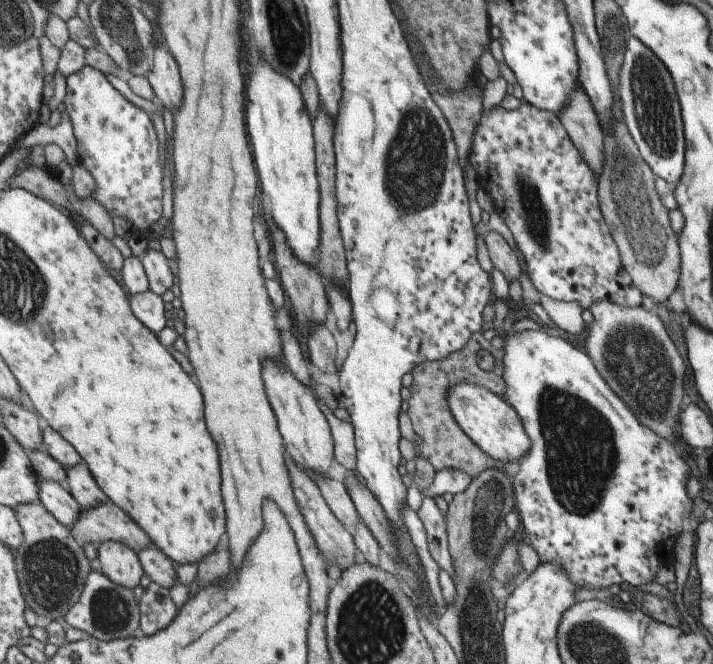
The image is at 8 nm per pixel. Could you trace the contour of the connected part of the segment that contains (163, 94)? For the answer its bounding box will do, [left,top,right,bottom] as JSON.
[145,46,181,110]

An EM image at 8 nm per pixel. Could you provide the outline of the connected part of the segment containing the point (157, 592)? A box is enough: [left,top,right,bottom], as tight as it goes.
[139,582,175,636]

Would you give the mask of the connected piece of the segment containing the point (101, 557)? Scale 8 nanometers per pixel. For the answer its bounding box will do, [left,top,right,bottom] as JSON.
[97,542,143,589]

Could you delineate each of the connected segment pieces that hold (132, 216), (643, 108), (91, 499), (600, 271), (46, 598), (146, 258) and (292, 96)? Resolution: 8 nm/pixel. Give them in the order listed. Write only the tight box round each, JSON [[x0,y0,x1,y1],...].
[[61,65,163,239],[619,38,684,188],[64,462,110,509],[468,103,642,309],[13,503,91,621],[140,248,173,296],[245,60,320,268]]

